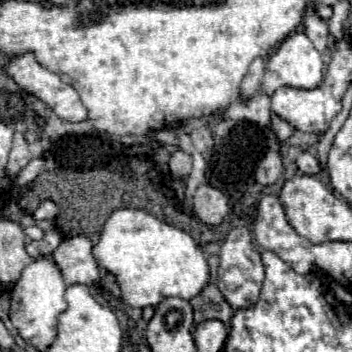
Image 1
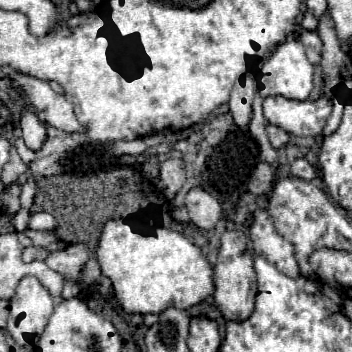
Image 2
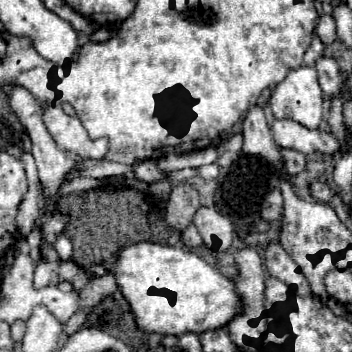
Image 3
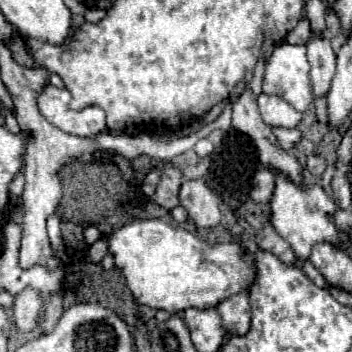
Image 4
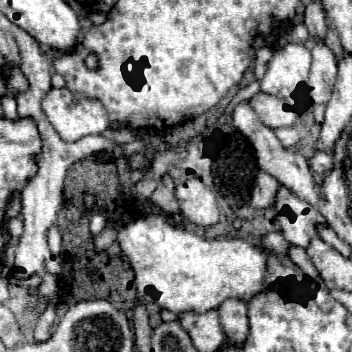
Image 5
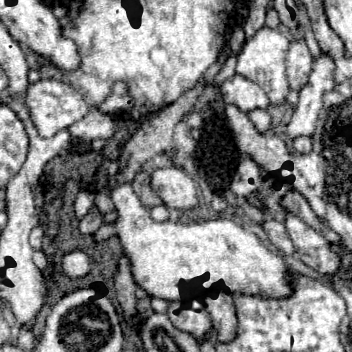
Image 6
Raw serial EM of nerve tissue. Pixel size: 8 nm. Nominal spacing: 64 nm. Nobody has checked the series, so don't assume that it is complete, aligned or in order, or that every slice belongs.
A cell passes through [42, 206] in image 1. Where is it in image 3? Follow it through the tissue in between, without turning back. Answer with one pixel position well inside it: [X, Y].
[62, 245]

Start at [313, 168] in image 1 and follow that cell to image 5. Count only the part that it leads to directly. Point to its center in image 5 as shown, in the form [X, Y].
[321, 163]

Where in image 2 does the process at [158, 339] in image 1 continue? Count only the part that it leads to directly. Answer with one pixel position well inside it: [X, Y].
[166, 350]

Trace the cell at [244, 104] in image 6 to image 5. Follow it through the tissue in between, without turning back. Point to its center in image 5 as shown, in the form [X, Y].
[274, 112]

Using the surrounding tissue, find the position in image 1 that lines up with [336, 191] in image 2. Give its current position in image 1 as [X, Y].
[344, 185]

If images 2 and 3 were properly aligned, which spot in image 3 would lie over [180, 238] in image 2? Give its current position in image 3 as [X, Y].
[192, 262]

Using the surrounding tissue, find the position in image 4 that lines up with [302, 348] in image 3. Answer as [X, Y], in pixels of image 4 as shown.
[289, 325]

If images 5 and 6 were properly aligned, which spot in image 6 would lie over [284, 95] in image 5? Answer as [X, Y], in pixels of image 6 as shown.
[259, 78]

